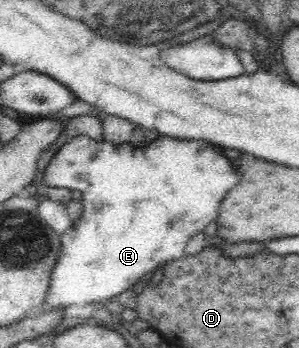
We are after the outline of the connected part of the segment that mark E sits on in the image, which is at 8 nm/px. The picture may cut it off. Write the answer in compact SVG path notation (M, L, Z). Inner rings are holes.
M79 135L75 138L68 140L53 156L49 168L45 170L44 181L53 187L60 187L69 189L70 191L79 190L83 195L84 212L71 225L69 230L60 234L61 252L55 259L54 266L51 268L49 276L49 286L47 292L45 292L45 301L43 309L45 311L50 310L64 310L71 306L85 307L86 305L100 306L104 302L113 300L114 296L119 296L122 292L131 290L135 284L139 282L151 279L154 275L158 276L161 267L172 260L177 260L185 255L185 247L187 242L191 240L191 237L203 232L204 228L210 223L216 220L218 215L219 204L221 200L225 198L227 190L231 190L239 180L241 180L241 174L237 170L231 168L231 162L227 156L221 154L219 148L213 148L212 143L206 140L179 140L171 138L170 136L159 135L153 142L147 144L143 148L133 146L130 142L113 144L105 140L99 142L93 140L87 135Z

